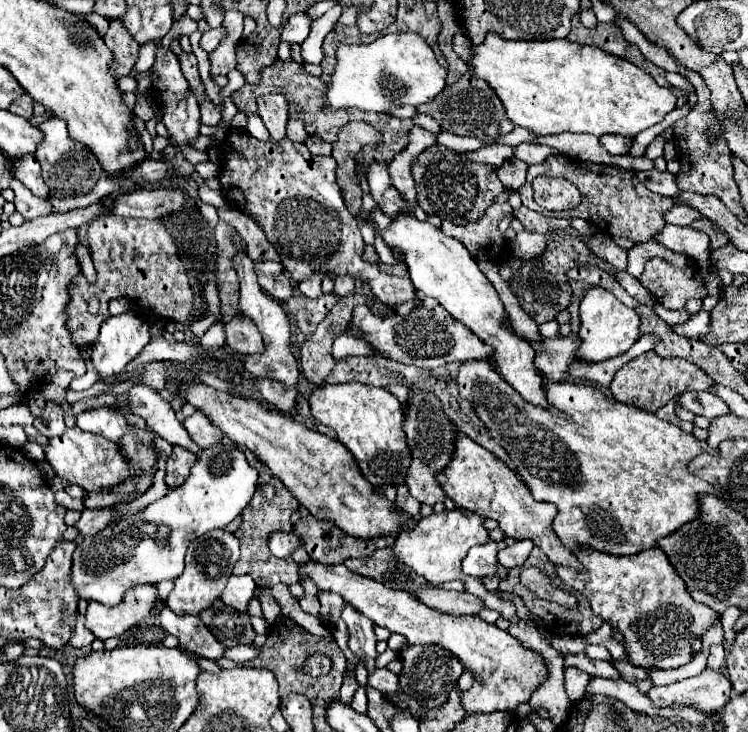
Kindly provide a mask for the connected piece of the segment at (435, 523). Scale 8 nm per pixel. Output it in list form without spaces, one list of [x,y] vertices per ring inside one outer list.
[[[454,508],[454,512],[444,510],[440,514],[430,514],[430,516],[422,518],[416,526],[400,532],[392,544],[392,552],[394,552],[396,562],[410,566],[416,574],[420,574],[428,582],[440,586],[446,580],[464,582],[466,574],[460,568],[462,558],[466,556],[466,552],[472,546],[484,544],[488,540],[490,538],[488,538],[488,530],[482,526],[482,516],[478,516],[478,514],[464,516]]]

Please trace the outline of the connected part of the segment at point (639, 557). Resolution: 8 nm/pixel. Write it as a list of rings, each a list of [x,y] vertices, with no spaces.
[[[578,548],[576,556],[584,570],[554,564],[558,578],[588,598],[592,610],[624,632],[626,656],[642,668],[678,668],[690,662],[692,636],[702,636],[718,618],[718,612],[688,598],[688,590],[660,548],[648,548],[632,556],[612,556],[592,548]]]

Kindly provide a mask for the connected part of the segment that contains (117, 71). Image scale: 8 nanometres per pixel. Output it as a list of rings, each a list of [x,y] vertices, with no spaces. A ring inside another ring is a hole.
[[[112,20],[104,42],[114,52],[114,60],[110,64],[112,74],[116,78],[128,76],[132,72],[136,60],[138,60],[140,46],[136,44],[136,40],[132,40],[132,36],[128,36],[128,32],[124,32],[124,28],[118,20]]]

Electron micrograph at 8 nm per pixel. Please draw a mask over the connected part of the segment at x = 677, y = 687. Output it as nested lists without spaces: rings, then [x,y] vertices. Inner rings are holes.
[[[706,666],[704,672],[694,678],[652,688],[648,692],[648,698],[660,708],[680,704],[694,706],[702,712],[718,712],[730,700],[730,694],[730,680],[720,670],[712,670],[710,666]]]

